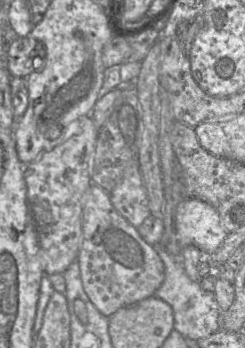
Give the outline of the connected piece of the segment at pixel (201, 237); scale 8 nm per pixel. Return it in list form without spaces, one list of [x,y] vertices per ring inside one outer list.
[[[184,198],[176,207],[175,230],[181,248],[188,245],[196,246],[204,255],[212,255],[228,235],[219,214],[213,206],[196,198]]]

